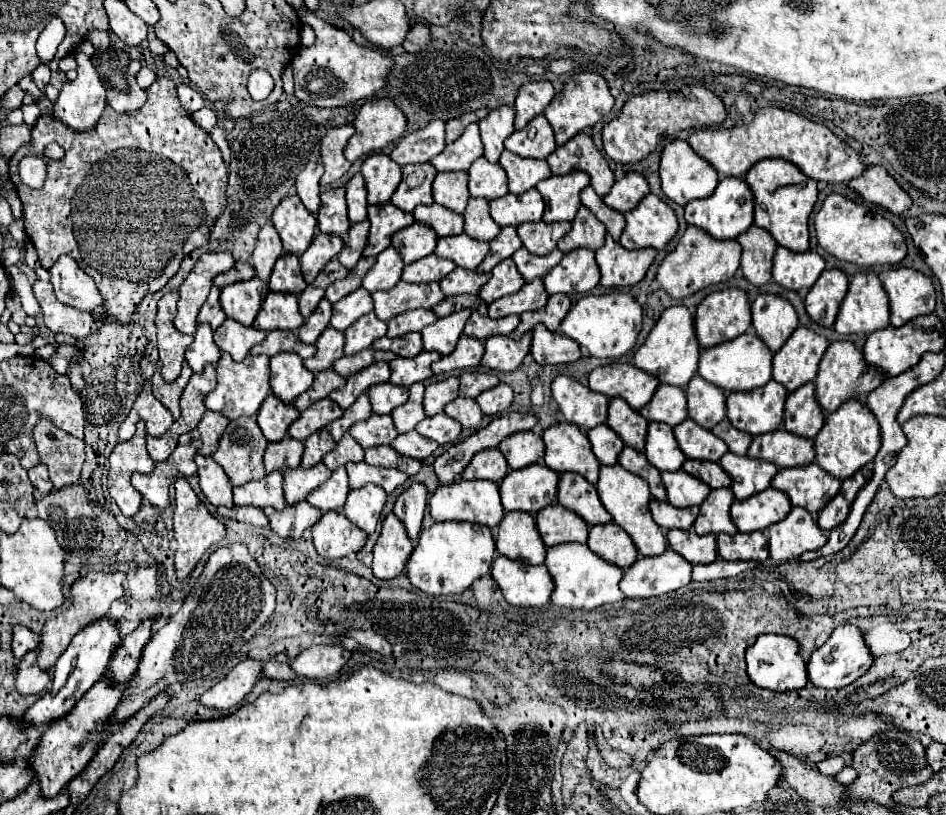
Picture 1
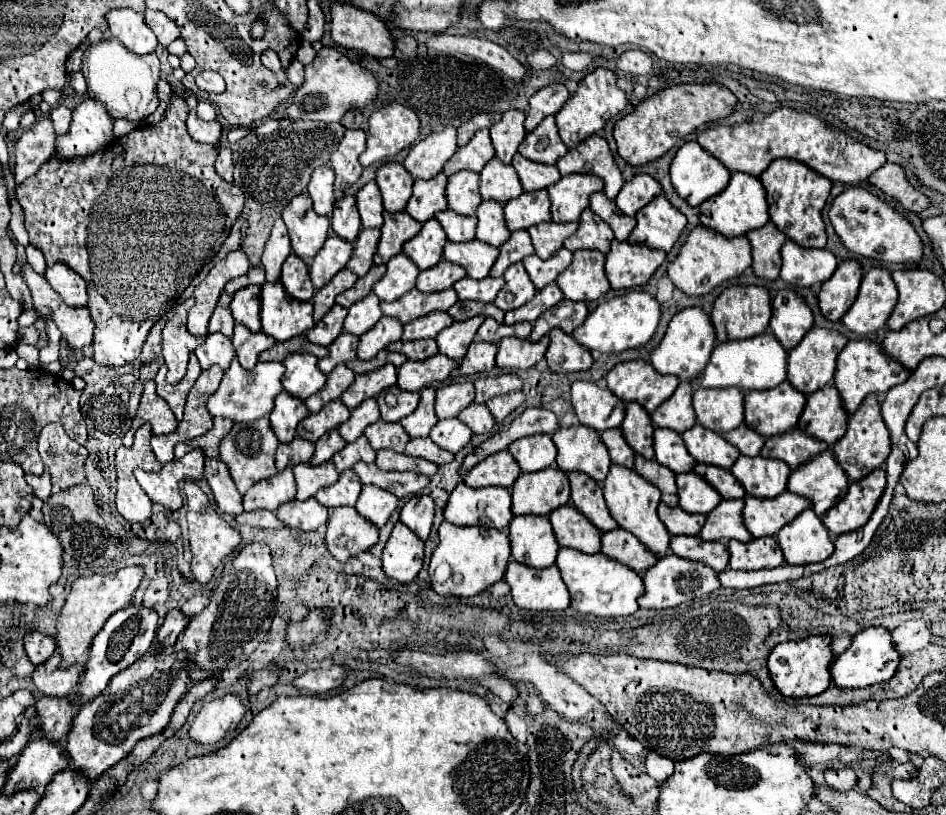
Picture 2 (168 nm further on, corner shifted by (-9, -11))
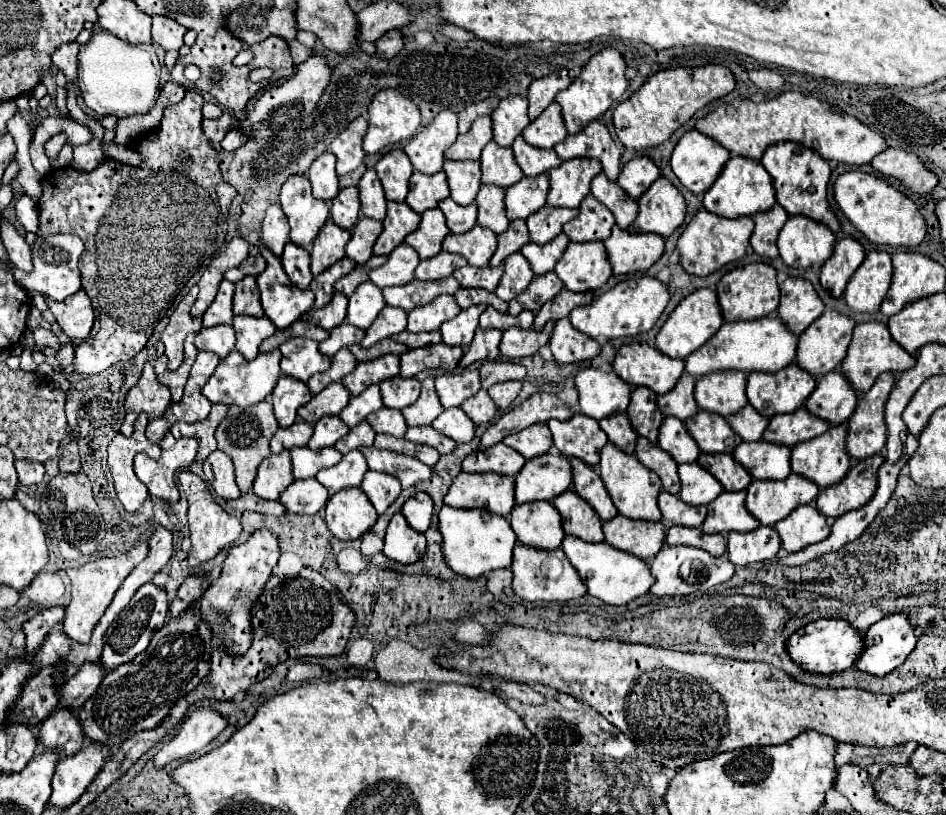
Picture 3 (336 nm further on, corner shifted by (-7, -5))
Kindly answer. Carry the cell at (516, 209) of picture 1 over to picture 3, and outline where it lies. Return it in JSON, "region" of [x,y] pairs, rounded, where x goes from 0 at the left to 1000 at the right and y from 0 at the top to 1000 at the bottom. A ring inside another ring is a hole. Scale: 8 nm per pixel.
{"region":[[[579,213],[567,218],[552,218],[535,233],[535,265],[539,270],[556,270],[567,258],[575,255],[579,238]]]}

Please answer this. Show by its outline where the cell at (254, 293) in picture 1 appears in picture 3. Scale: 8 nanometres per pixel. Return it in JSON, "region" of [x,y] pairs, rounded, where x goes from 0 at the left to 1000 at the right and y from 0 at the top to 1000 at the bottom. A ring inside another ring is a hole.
{"region":[[[260,339],[249,348],[245,378],[247,385],[260,385],[271,390],[279,388],[279,380],[275,375],[275,358],[271,353],[271,339]]]}

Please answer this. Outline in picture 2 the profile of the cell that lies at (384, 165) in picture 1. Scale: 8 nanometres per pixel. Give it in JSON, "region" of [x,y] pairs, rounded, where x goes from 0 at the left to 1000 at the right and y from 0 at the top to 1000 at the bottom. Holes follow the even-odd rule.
{"region":[[[408,199],[397,211],[397,226],[404,236],[406,258],[425,260],[436,240],[438,221],[433,211],[421,199]]]}

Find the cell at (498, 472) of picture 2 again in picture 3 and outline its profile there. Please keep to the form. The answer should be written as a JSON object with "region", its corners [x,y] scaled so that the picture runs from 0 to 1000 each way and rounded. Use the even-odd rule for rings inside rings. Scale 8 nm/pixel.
{"region":[[[522,545],[514,552],[501,555],[497,560],[490,562],[488,567],[488,577],[490,579],[505,579],[505,582],[514,582],[514,579],[524,579],[531,584],[543,584],[552,572],[554,572],[554,560],[548,557],[545,552],[537,550],[535,545]]]}

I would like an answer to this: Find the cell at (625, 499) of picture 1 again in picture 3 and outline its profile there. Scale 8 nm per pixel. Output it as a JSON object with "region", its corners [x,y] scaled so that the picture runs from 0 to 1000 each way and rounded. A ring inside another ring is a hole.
{"region":[[[641,545],[634,555],[634,587],[649,616],[649,621],[653,623],[653,628],[666,638],[683,638],[683,640],[698,640],[700,631],[696,626],[693,611],[700,601],[698,587],[687,579],[683,572],[679,572],[674,567],[672,560],[660,557],[658,552],[653,552],[649,545]]]}

